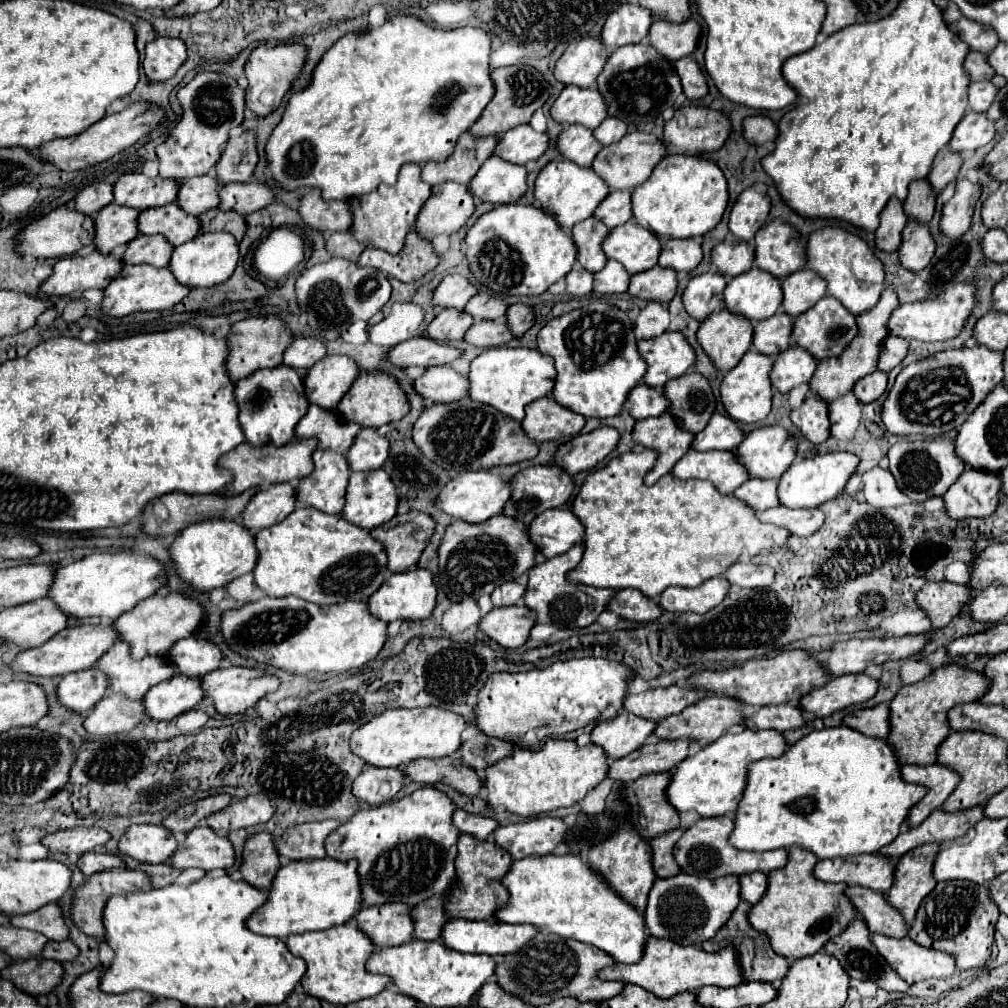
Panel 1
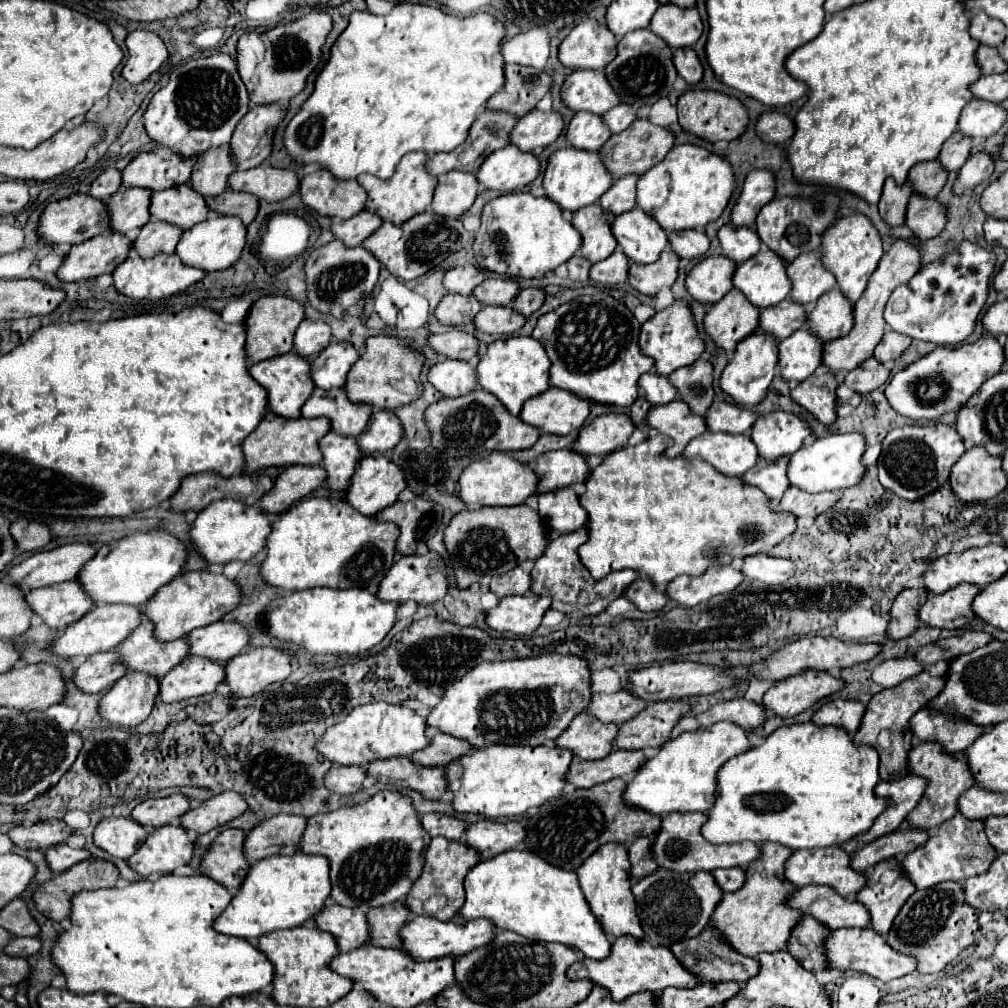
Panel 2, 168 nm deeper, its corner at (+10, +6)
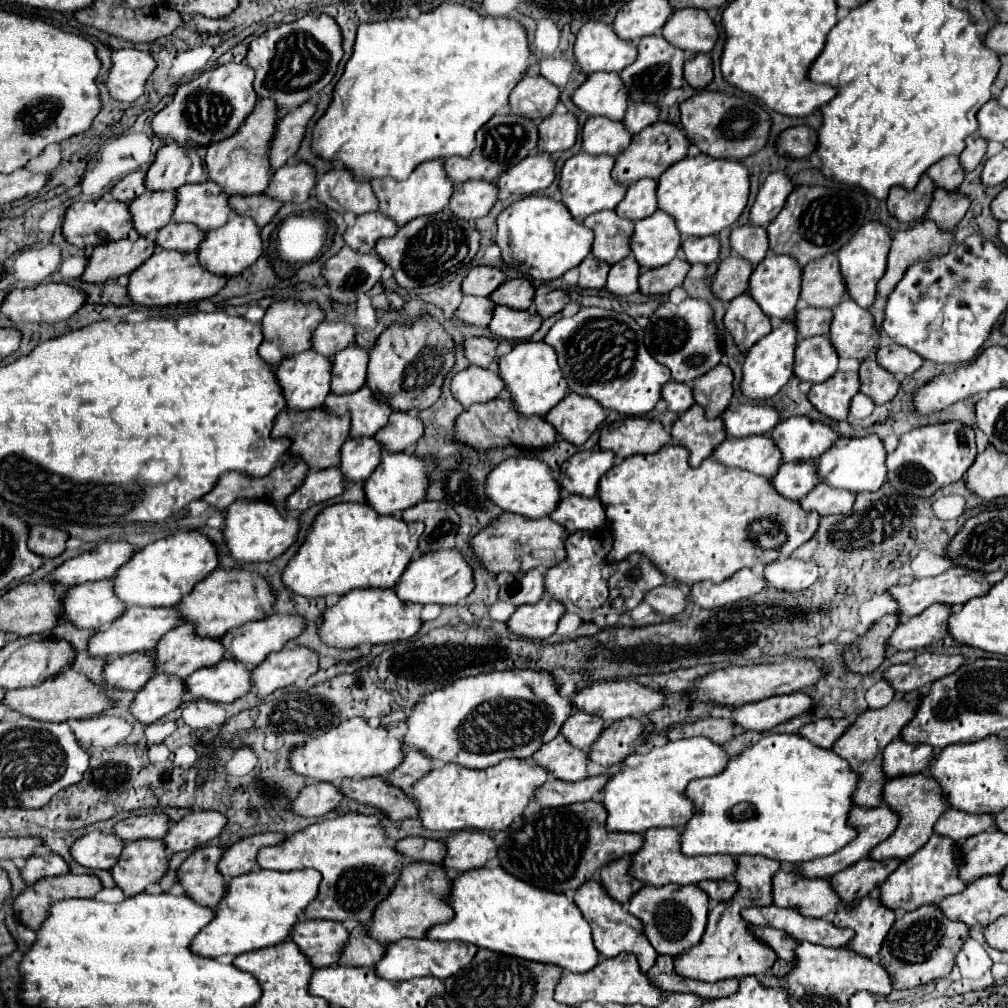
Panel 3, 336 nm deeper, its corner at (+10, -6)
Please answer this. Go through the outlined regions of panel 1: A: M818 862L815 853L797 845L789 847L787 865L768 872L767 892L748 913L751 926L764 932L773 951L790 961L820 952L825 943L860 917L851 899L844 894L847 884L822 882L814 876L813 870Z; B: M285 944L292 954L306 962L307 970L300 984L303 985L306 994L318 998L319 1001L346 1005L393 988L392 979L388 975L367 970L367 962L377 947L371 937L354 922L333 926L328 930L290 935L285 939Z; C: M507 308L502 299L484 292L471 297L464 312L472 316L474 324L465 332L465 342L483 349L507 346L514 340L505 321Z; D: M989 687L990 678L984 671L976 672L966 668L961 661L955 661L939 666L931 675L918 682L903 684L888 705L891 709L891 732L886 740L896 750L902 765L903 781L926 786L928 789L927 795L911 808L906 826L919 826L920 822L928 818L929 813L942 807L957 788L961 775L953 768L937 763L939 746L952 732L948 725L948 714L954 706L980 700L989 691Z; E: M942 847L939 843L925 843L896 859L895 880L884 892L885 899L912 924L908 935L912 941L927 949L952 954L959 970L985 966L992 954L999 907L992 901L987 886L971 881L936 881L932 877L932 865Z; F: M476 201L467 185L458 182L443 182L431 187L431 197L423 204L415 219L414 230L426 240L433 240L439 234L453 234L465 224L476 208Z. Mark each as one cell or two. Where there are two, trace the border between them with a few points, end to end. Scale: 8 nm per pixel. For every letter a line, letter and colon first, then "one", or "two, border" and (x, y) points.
A: one
B: one
C: two, border (504, 320), (484, 319), (474, 322)
D: two, border (936, 762), (934, 761), (930, 764), (904, 763), (902, 765)
E: two, border (937, 881), (920, 901), (911, 923)
F: one

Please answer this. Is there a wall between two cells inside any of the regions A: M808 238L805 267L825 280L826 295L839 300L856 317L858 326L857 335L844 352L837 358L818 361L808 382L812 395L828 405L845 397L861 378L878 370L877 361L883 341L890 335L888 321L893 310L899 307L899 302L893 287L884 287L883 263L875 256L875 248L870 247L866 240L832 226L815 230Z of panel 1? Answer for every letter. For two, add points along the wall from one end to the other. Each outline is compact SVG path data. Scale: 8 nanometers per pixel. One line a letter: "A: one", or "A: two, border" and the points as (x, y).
A: two, border (885, 288), (874, 306), (856, 317)

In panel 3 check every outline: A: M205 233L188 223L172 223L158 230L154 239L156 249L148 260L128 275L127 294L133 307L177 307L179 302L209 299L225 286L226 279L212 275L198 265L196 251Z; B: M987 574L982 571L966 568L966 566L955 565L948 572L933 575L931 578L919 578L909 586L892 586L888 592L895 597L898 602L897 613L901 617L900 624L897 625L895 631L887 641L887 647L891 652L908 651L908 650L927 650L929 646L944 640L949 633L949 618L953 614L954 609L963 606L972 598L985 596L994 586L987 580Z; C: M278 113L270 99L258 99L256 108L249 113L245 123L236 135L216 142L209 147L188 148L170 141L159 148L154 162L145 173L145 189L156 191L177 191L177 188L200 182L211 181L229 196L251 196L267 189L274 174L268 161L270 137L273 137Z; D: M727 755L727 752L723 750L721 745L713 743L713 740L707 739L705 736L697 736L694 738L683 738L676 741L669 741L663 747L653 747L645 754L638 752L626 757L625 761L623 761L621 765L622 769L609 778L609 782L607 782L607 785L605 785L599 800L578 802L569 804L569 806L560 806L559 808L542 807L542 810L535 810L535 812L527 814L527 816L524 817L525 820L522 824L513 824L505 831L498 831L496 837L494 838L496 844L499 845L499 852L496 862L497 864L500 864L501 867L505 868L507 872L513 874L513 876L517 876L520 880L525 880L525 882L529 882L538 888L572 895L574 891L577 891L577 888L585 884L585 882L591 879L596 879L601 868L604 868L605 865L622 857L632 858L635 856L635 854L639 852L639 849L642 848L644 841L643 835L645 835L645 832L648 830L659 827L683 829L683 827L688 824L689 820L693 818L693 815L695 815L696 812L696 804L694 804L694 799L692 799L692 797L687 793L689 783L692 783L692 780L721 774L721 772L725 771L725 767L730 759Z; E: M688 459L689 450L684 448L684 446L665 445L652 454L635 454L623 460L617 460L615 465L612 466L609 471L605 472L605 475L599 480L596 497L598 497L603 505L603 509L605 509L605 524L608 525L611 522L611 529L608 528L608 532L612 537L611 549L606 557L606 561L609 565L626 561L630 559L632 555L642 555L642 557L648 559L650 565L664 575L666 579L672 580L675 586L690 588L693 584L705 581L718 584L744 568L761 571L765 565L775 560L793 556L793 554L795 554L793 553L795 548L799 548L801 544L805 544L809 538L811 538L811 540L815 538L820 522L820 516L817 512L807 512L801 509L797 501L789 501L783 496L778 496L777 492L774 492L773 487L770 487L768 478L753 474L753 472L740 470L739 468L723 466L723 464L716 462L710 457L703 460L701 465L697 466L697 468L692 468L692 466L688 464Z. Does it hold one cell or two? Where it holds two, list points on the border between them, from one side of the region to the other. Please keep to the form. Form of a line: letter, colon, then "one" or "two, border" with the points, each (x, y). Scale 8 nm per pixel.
A: two, border (156, 249), (174, 249), (181, 252), (195, 251)
B: two, border (954, 608), (946, 603), (935, 602), (916, 615), (901, 618)
C: two, border (206, 147), (204, 162), (208, 180)
D: two, border (600, 799), (607, 813), (605, 825), (611, 831), (629, 831), (642, 835)
E: one

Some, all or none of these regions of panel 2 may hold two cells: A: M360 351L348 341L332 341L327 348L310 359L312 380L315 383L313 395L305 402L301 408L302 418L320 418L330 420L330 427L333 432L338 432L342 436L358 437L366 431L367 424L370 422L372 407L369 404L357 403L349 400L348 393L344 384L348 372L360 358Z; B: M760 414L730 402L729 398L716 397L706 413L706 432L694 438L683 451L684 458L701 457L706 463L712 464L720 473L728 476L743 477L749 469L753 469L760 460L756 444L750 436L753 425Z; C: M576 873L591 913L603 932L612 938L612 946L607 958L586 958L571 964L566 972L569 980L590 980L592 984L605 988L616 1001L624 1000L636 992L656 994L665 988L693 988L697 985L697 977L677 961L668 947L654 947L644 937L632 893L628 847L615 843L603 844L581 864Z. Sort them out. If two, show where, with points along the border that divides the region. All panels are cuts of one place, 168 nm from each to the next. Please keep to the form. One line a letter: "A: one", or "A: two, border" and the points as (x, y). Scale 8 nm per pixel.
A: two, border (316, 387), (325, 390), (343, 387)
B: two, border (706, 431), (728, 433), (749, 434)
C: two, border (644, 938), (626, 934), (612, 939)

